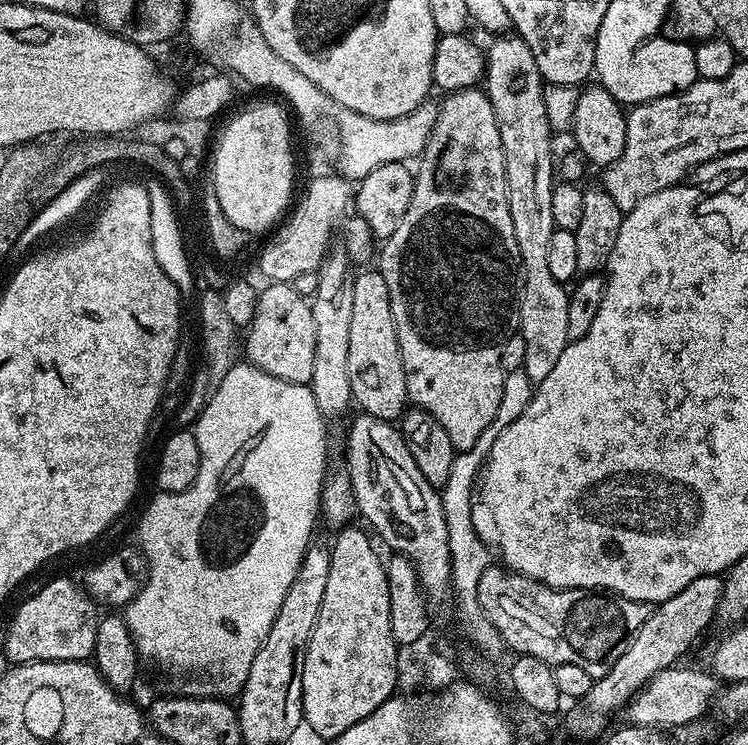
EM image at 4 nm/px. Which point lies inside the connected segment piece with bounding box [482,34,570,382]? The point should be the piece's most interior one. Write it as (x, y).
(512, 80)

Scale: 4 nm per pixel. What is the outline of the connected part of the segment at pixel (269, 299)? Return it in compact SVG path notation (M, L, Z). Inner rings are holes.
M269 283L267 287L265 292L263 289L257 295L254 318L246 328L248 341L243 341L242 348L245 353L248 351L247 363L286 382L311 385L314 374L315 324L309 297L298 294L291 283Z

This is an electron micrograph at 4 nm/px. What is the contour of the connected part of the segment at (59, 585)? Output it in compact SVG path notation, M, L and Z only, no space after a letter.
M52 580L17 606L4 636L3 655L13 665L39 660L88 660L95 650L96 611L96 601L77 581L75 584L72 580Z

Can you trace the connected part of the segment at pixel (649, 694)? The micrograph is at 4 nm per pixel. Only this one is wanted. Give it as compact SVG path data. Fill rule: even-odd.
M673 666L654 674L650 682L628 701L626 705L627 723L638 726L682 726L686 722L694 722L709 711L718 691L717 677L711 671L700 668L684 668Z

